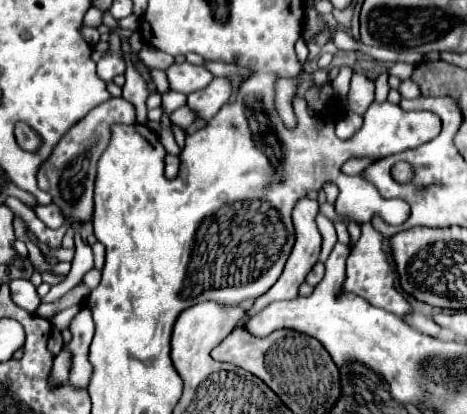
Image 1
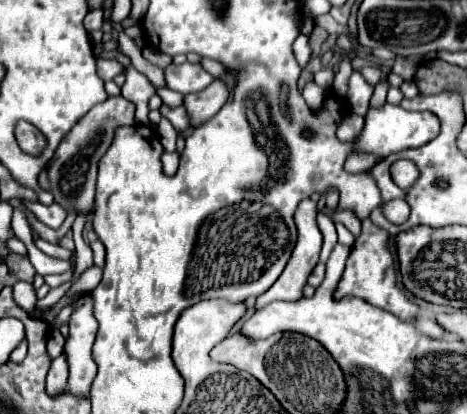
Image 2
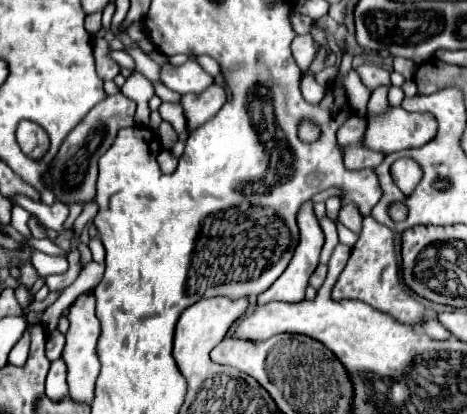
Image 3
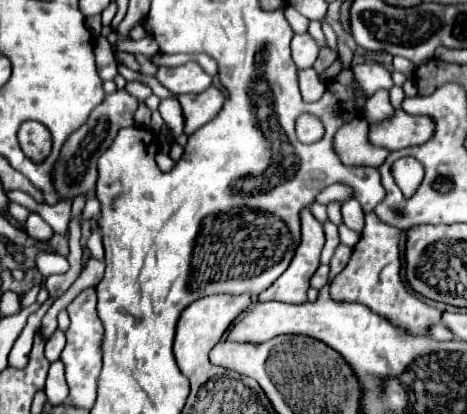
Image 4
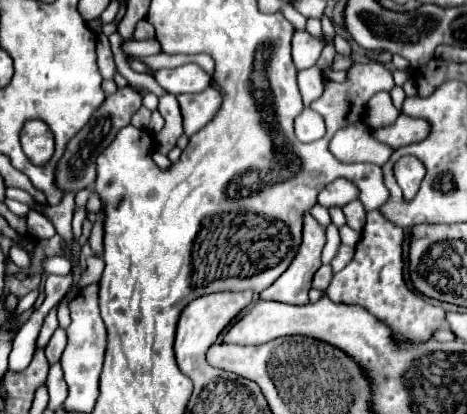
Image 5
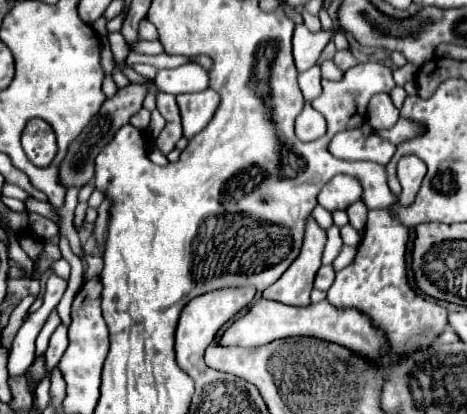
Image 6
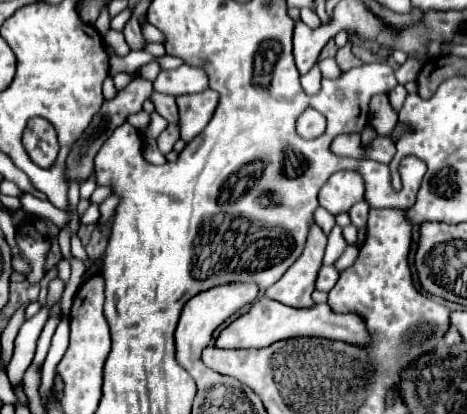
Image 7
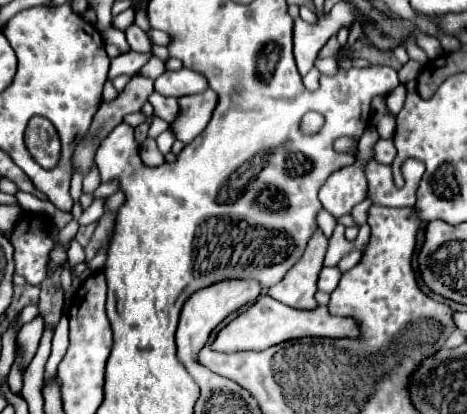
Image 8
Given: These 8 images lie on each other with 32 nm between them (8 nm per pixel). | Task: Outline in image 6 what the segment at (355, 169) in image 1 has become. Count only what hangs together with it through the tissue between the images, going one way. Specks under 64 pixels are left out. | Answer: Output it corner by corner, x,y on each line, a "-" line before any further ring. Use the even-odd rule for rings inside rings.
346,130
332,138
330,152
342,160
372,160
378,164
388,164
396,152
396,146
378,134
364,136
362,130

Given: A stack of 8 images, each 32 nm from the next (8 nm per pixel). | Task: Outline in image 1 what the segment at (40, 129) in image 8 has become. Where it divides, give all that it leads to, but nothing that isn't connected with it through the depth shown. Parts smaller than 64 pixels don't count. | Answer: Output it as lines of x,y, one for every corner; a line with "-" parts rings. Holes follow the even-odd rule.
18,122
18,124
16,124
16,140
18,140
20,148
26,150
26,152
36,152
36,150
42,146
42,144
40,144
40,136
36,134
36,130
30,128
30,126
24,124
24,122

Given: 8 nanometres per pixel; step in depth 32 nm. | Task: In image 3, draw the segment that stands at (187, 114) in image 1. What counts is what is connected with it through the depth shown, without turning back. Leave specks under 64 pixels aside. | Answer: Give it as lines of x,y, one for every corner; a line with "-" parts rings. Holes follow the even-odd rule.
162,102
160,106
160,116
170,122
170,126
176,130
176,134
184,132
186,128
186,118
184,118
184,110
180,108
180,104
176,102

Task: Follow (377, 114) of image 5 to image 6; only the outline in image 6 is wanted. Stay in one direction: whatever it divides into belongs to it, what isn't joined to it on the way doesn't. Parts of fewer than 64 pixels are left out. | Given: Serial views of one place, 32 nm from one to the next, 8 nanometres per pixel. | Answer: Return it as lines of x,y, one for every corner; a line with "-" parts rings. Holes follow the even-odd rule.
376,94
370,104
368,104
368,124
380,132
388,130
396,124
398,120
398,110
394,108
392,100
388,94

